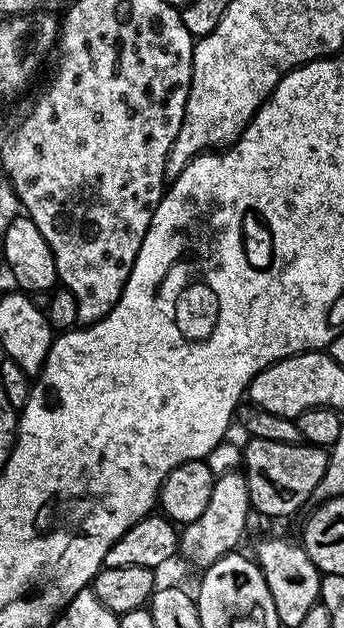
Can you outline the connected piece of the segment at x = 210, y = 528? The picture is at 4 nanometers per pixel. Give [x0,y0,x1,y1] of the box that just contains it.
[179,471,249,570]

